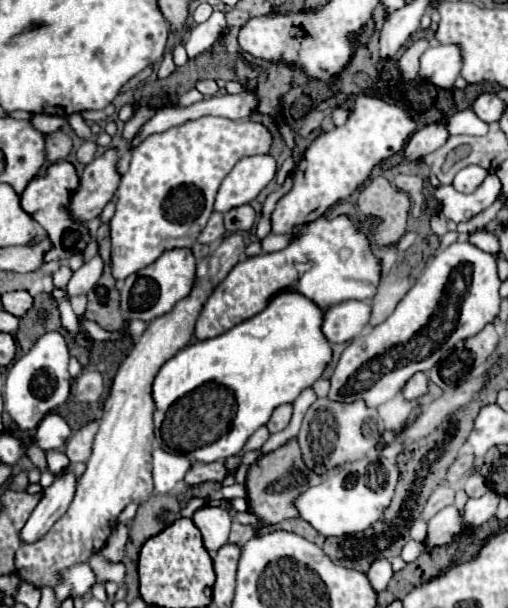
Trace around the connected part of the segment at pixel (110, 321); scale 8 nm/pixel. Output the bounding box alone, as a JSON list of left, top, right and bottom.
[83,239,123,331]

